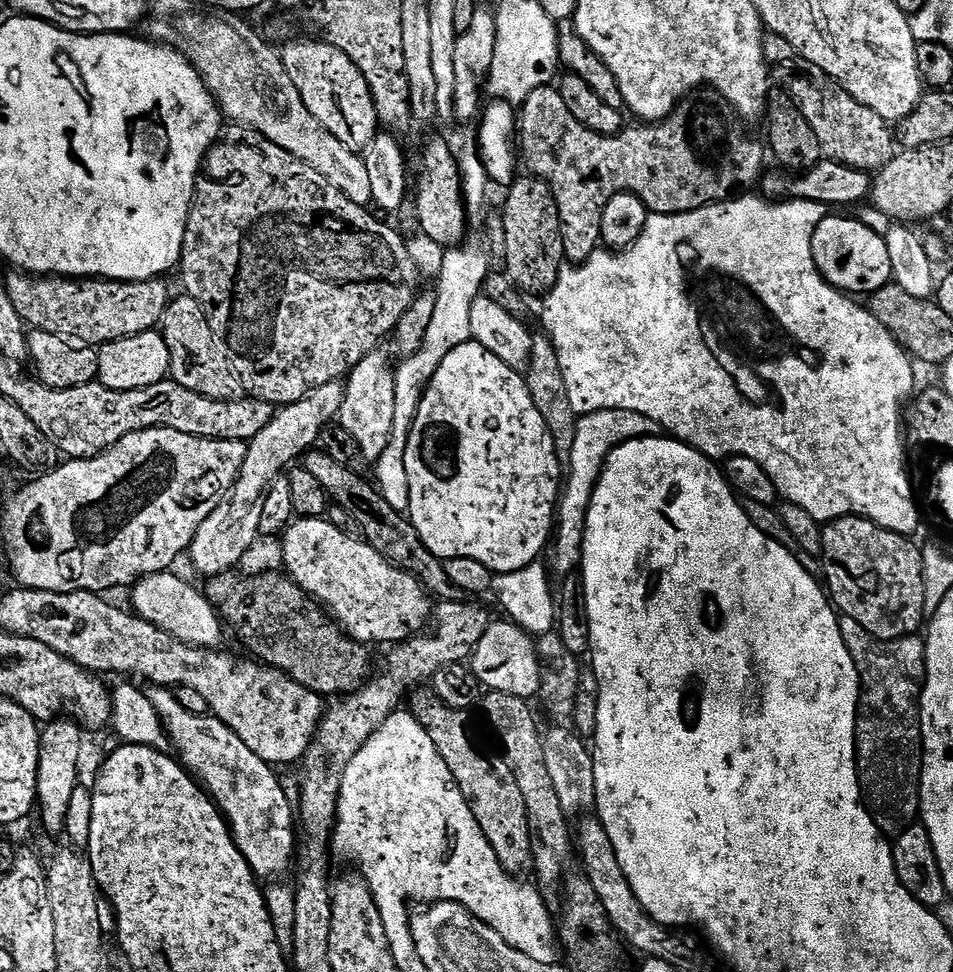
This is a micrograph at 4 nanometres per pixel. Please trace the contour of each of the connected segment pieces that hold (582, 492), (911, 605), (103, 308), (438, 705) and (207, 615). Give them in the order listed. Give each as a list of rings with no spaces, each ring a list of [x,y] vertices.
[[[602,410],[594,414],[579,417],[575,426],[574,443],[570,451],[570,464],[566,469],[566,477],[557,503],[554,522],[554,541],[552,544],[553,571],[565,578],[573,575],[580,567],[581,550],[584,548],[586,514],[592,501],[593,490],[596,489],[597,478],[608,460],[609,454],[627,441],[640,437],[661,435],[660,424],[645,415],[630,410]]]
[[[844,516],[823,525],[823,538],[822,576],[826,581],[827,595],[837,613],[854,618],[858,626],[862,626],[879,640],[900,640],[904,636],[915,636],[921,631],[926,620],[923,558],[921,549],[917,546],[915,548],[909,537],[891,532],[889,528],[878,526],[873,520],[866,520],[863,516]]]
[[[19,270],[7,277],[10,302],[29,329],[62,336],[84,346],[109,344],[122,338],[153,331],[163,321],[170,303],[163,279],[144,280],[140,284],[123,284],[103,278],[61,278],[29,276]]]
[[[424,690],[411,693],[410,711],[424,727],[426,734],[430,734],[430,742],[438,746],[442,762],[450,766],[450,774],[462,790],[478,826],[482,826],[486,842],[490,842],[494,854],[498,854],[498,862],[510,875],[517,878],[523,877],[523,872],[531,873],[533,860],[526,803],[503,755],[487,756],[476,749],[476,744],[472,741],[472,724],[468,721],[467,711],[446,706],[446,702],[439,700],[436,693],[431,690],[420,691]]]
[[[172,570],[155,572],[137,580],[131,589],[131,611],[146,622],[166,630],[166,634],[178,638],[183,644],[194,648],[219,649],[223,645],[220,643],[224,640],[224,632],[226,633],[219,612],[201,589],[199,592],[190,581],[183,580],[174,573]]]

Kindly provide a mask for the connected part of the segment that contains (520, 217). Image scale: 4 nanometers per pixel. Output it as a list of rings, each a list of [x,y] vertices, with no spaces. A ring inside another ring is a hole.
[[[539,178],[517,179],[507,189],[508,201],[504,204],[506,246],[502,260],[508,263],[506,272],[525,293],[547,294],[558,282],[565,263],[560,212],[550,184]]]

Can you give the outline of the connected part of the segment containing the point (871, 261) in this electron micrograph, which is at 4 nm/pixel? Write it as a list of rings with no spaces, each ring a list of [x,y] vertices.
[[[835,214],[825,216],[824,221],[814,230],[812,249],[814,250],[814,262],[824,276],[824,280],[834,285],[839,292],[871,294],[885,288],[893,279],[890,255],[883,235],[880,232],[876,233],[872,228],[867,228],[860,220],[847,220],[846,217],[835,216]]]

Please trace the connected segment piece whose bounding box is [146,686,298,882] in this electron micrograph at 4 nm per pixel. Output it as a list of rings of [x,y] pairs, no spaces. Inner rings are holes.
[[[152,686],[147,689],[147,696],[154,706],[154,710],[160,715],[160,721],[164,723],[164,731],[168,734],[171,747],[176,748],[175,755],[189,773],[206,789],[212,797],[217,808],[226,817],[228,827],[232,830],[232,837],[246,862],[252,867],[253,874],[261,881],[272,882],[284,871],[291,869],[294,864],[294,853],[298,848],[298,832],[294,827],[294,804],[288,801],[288,792],[280,785],[276,777],[277,769],[273,765],[262,762],[230,726],[226,726],[211,714],[199,716],[191,712],[184,704],[176,701],[177,693],[163,686]]]

